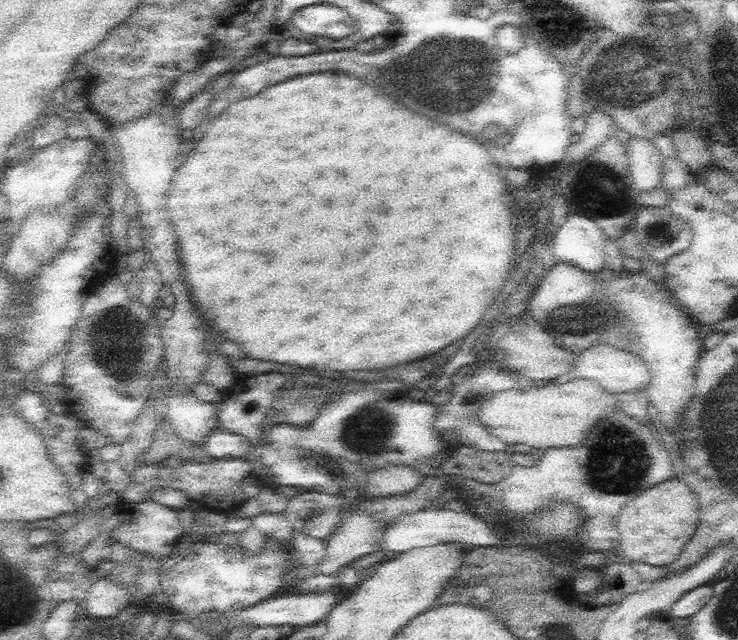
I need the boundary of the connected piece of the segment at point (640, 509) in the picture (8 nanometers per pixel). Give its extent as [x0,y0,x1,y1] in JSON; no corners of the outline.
[618,476,700,566]

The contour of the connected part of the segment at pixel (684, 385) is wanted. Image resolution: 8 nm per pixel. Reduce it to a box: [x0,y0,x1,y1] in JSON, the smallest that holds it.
[528,262,704,443]

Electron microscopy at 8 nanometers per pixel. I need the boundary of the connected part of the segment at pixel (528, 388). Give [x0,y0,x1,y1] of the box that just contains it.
[479,375,621,450]

